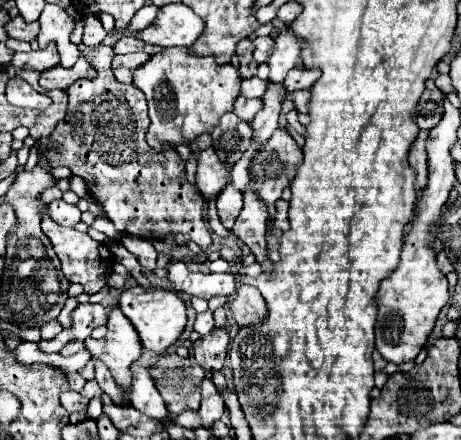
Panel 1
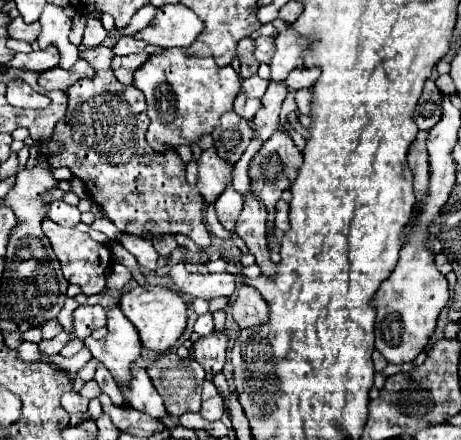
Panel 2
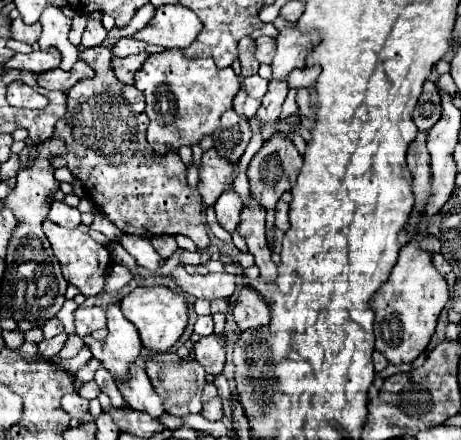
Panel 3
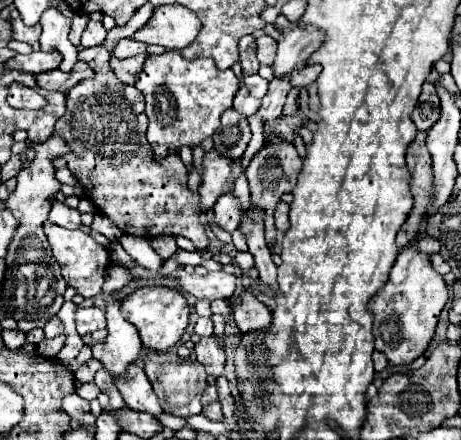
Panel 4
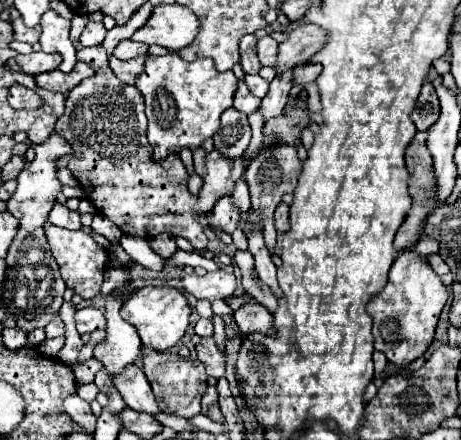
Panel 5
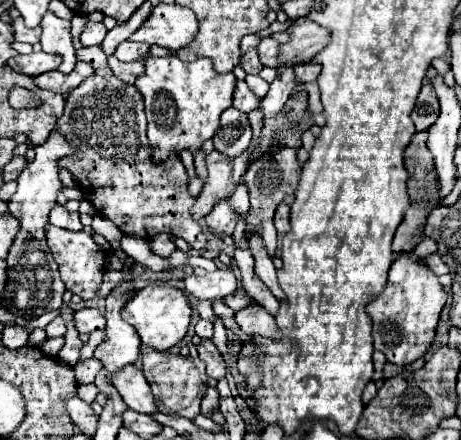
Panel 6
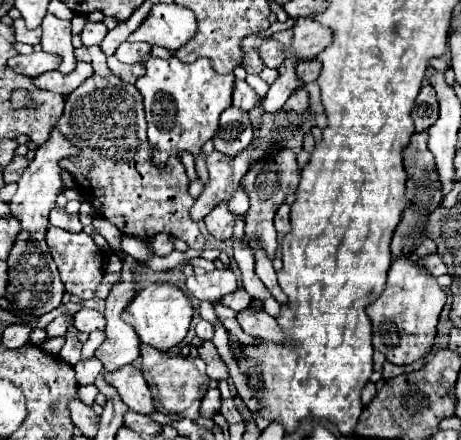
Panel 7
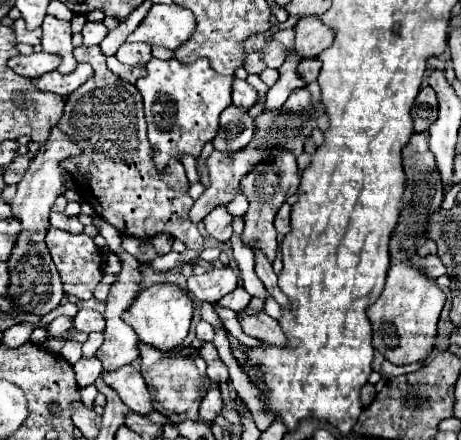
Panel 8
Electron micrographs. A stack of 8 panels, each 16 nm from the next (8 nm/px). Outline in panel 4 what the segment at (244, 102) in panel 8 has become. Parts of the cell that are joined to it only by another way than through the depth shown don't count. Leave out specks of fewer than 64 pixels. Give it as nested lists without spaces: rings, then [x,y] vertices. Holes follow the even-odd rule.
[[[240,84],[240,90],[238,90],[236,98],[234,98],[234,110],[240,112],[240,114],[244,114],[244,116],[248,118],[248,116],[256,114],[258,108],[260,108],[260,100],[258,100],[258,98],[252,98],[252,96],[246,92],[244,84]]]

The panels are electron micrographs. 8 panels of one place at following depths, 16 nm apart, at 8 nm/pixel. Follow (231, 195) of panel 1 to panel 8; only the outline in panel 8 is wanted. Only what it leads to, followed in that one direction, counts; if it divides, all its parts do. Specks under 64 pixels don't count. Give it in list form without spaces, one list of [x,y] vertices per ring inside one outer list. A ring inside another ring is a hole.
[[[226,204],[224,206],[216,206],[206,218],[204,218],[204,224],[206,224],[206,230],[212,238],[220,240],[220,242],[226,242],[230,236],[232,236],[232,222],[234,222],[234,216],[228,212]]]

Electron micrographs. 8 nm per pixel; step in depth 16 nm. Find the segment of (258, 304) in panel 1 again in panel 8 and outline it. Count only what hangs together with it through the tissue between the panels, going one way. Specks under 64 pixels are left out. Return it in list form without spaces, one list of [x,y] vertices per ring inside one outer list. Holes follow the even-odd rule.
[[[240,312],[238,314],[238,322],[242,326],[242,330],[258,340],[264,340],[264,342],[270,342],[274,346],[284,346],[284,332],[282,328],[278,326],[278,322],[274,318],[270,318],[266,312],[258,312],[258,314],[246,314],[246,312]]]

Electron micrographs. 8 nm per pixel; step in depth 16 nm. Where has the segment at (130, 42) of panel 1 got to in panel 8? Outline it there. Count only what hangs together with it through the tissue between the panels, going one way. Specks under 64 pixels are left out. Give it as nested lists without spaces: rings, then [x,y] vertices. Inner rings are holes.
[[[124,42],[124,44],[118,48],[116,58],[118,58],[120,62],[124,62],[124,64],[132,64],[132,66],[138,64],[138,66],[144,66],[144,64],[152,58],[150,50],[152,50],[150,44],[140,44],[140,42],[130,44],[130,42]]]

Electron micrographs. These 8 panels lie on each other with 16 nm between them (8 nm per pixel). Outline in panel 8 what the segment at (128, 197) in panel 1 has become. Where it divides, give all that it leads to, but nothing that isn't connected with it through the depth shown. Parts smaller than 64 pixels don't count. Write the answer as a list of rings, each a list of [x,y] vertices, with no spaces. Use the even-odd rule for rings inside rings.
[[[100,46],[74,48],[74,57],[78,63],[90,64],[94,74],[66,98],[58,128],[82,146],[82,154],[62,160],[60,166],[76,178],[96,214],[122,234],[148,240],[164,232],[172,238],[180,238],[192,250],[202,250],[204,236],[198,224],[188,216],[194,200],[188,194],[190,182],[182,162],[170,160],[164,170],[158,170],[152,162],[140,92],[108,70]]]

